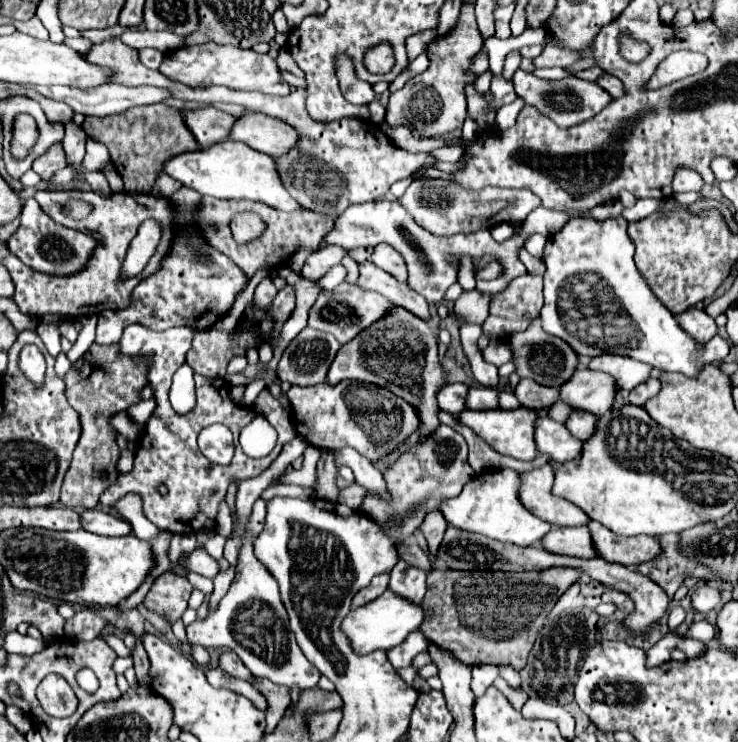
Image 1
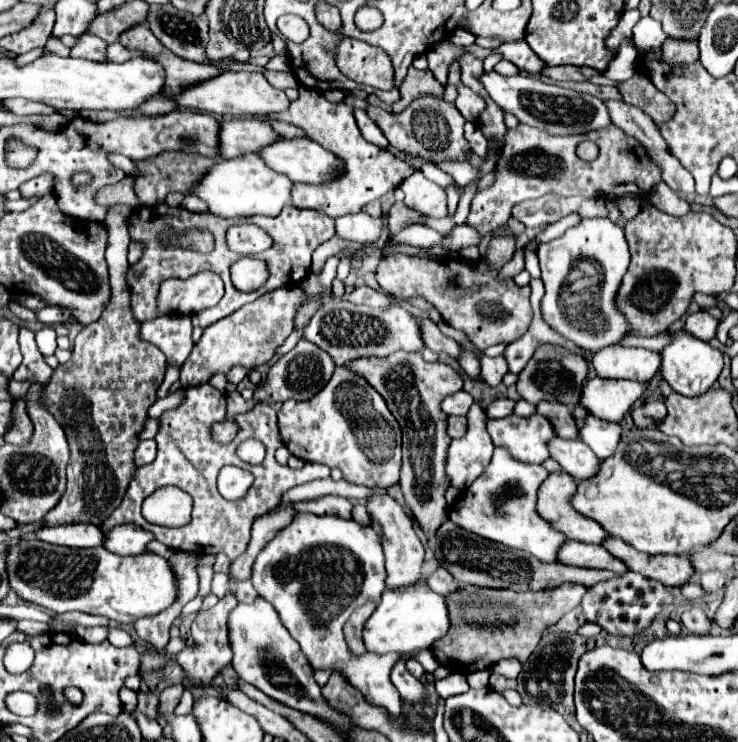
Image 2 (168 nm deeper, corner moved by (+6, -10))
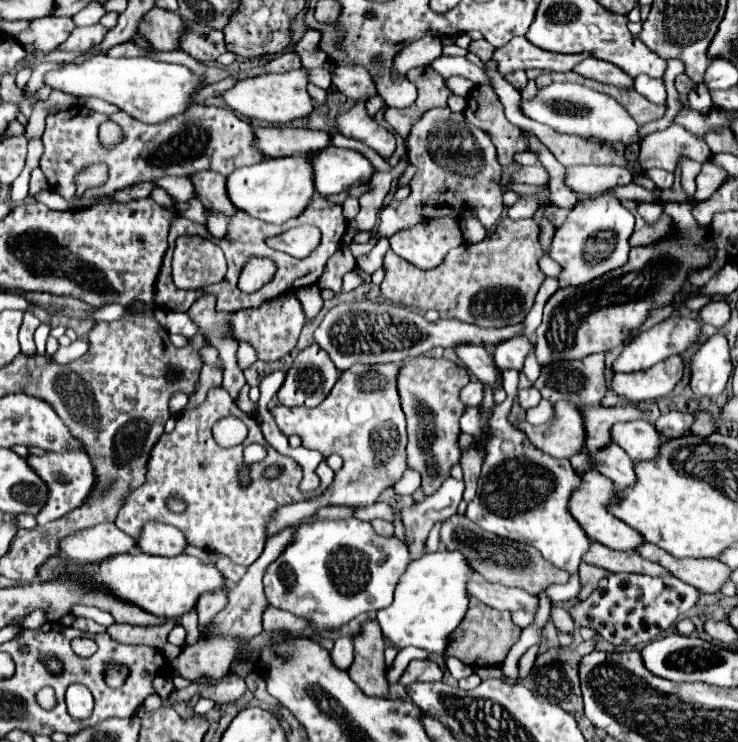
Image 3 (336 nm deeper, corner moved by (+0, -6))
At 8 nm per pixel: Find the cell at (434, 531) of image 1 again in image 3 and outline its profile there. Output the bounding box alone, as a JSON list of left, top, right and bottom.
[396,357,468,495]

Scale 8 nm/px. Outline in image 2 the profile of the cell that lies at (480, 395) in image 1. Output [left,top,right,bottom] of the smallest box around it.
[488,399,516,417]

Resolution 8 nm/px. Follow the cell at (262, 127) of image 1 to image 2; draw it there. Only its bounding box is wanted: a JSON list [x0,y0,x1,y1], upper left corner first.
[262,139,342,185]

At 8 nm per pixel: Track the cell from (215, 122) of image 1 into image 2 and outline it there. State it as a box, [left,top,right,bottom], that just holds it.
[220,117,284,159]

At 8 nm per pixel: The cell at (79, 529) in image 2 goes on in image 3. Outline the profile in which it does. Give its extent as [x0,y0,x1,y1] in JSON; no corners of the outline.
[60,523,136,563]

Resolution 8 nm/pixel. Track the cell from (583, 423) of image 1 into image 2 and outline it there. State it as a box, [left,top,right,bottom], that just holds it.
[580,415,622,459]

